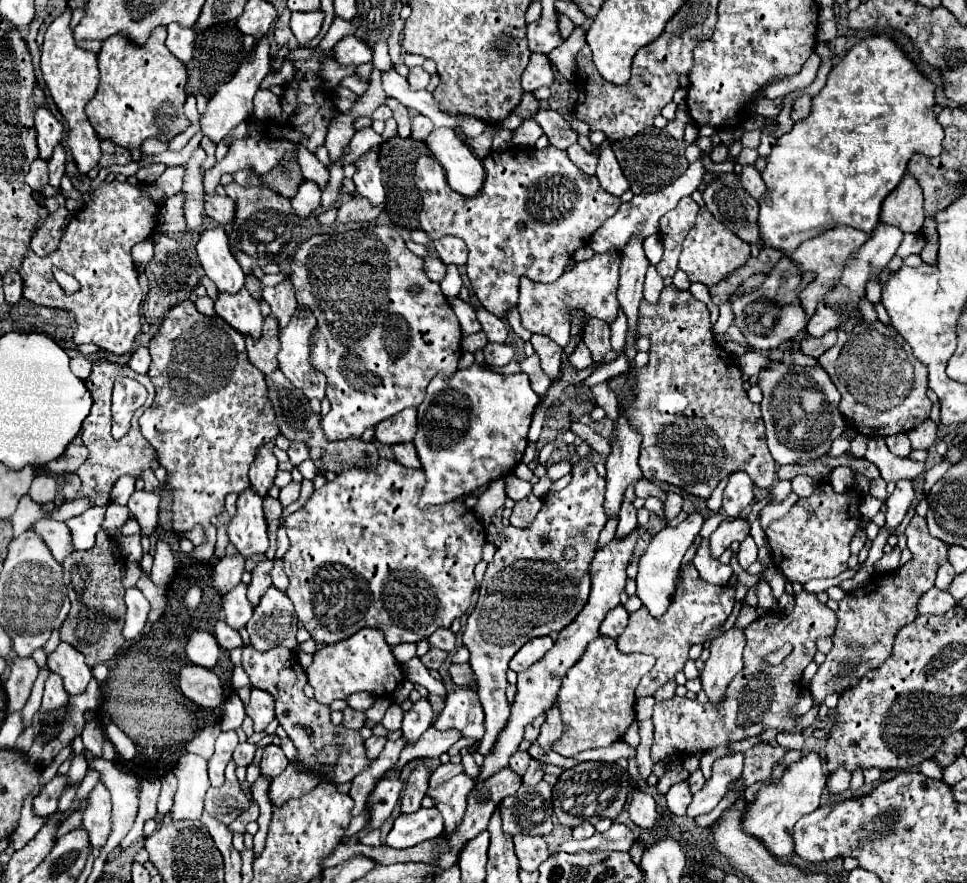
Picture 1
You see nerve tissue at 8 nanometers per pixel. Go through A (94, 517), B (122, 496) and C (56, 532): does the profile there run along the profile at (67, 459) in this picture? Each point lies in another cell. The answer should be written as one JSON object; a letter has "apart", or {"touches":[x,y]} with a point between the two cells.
{"A":"apart","B":"apart","C":"apart"}

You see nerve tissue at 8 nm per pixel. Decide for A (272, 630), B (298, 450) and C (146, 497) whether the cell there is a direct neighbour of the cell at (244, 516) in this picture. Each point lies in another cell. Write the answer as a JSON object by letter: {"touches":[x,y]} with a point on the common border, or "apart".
{"A":"apart","B":"apart","C":"apart"}

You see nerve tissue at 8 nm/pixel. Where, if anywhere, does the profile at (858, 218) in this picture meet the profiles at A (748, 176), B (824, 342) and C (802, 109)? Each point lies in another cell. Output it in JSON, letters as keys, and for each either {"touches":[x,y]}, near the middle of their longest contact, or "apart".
{"A":{"touches":[764,183]},"B":"apart","C":{"touches":[808,114]}}

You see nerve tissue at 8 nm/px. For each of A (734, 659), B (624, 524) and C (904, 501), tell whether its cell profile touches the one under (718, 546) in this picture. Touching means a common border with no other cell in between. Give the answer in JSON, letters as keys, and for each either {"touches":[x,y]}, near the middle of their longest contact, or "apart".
{"A":"apart","B":"apart","C":"apart"}

